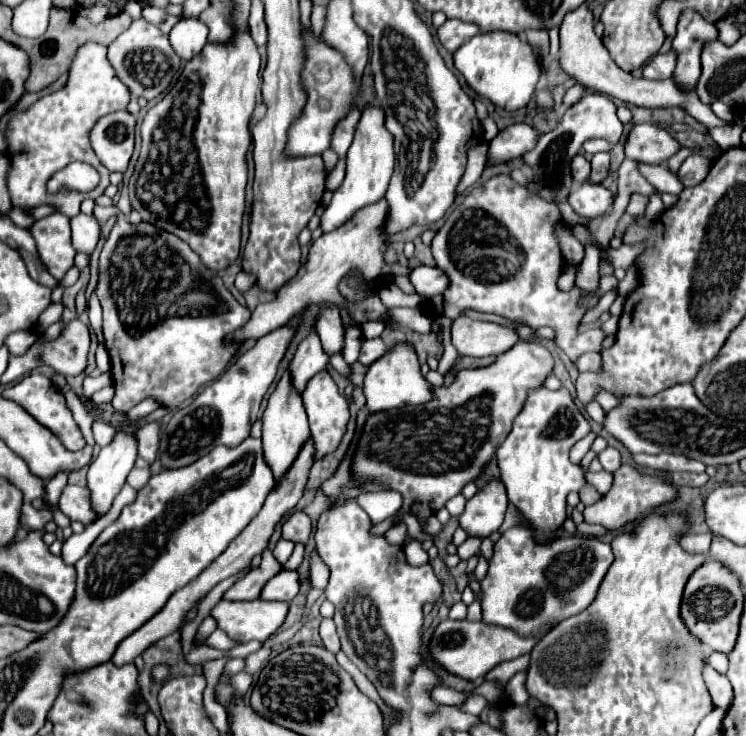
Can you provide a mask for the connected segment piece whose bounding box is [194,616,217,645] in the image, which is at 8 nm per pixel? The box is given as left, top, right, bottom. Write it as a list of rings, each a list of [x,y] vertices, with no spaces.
[[[212,617],[205,618],[202,624],[199,626],[194,638],[194,645],[198,642],[205,640],[212,632],[216,630],[216,622]]]

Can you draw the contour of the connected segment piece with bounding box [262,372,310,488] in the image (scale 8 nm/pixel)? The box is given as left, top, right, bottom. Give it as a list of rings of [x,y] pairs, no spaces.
[[[288,372],[282,376],[282,380],[278,382],[276,390],[272,392],[272,396],[268,400],[268,406],[262,416],[262,424],[264,424],[264,428],[262,428],[264,460],[274,474],[274,488],[276,488],[278,480],[282,480],[284,474],[294,464],[302,446],[310,440],[310,428],[308,428],[308,418],[306,418],[304,406],[302,406],[302,398],[292,396],[292,388],[288,388]]]

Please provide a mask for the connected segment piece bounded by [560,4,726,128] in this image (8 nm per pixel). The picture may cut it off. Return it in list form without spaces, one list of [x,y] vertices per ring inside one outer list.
[[[582,4],[580,8],[568,12],[560,24],[560,64],[564,72],[568,72],[576,82],[596,88],[598,92],[604,92],[612,98],[618,98],[622,102],[634,104],[634,106],[644,106],[644,108],[684,108],[692,118],[702,122],[706,128],[712,126],[724,126],[714,112],[700,102],[696,90],[682,90],[674,78],[666,80],[646,80],[646,78],[634,78],[632,74],[620,70],[616,62],[610,58],[608,50],[604,48],[602,40],[594,34],[594,18],[592,12],[588,10],[588,4]]]

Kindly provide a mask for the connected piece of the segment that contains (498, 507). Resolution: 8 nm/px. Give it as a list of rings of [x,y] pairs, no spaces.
[[[494,480],[466,502],[466,510],[460,516],[460,528],[468,536],[486,538],[502,526],[506,506],[506,488],[500,480]]]

